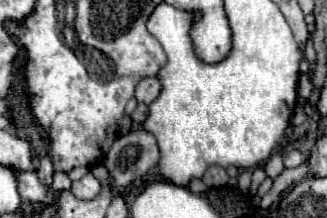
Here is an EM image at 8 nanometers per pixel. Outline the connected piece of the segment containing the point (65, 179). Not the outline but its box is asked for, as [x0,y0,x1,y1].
[50,171,72,195]

